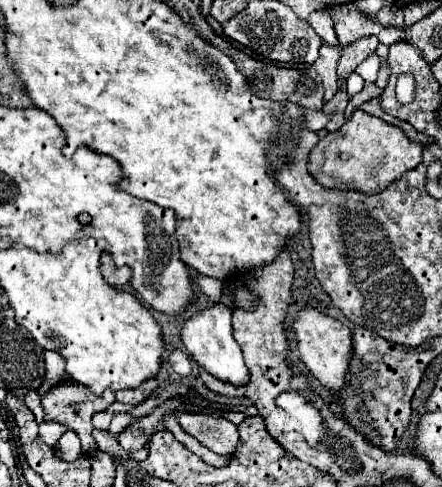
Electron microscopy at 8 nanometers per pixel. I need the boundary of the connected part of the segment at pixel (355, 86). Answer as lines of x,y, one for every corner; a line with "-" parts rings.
352,73
352,75
348,77
348,83
346,83
346,91
348,91
348,95
352,97
352,95
360,93
362,87
364,87
364,79
362,79
358,73

